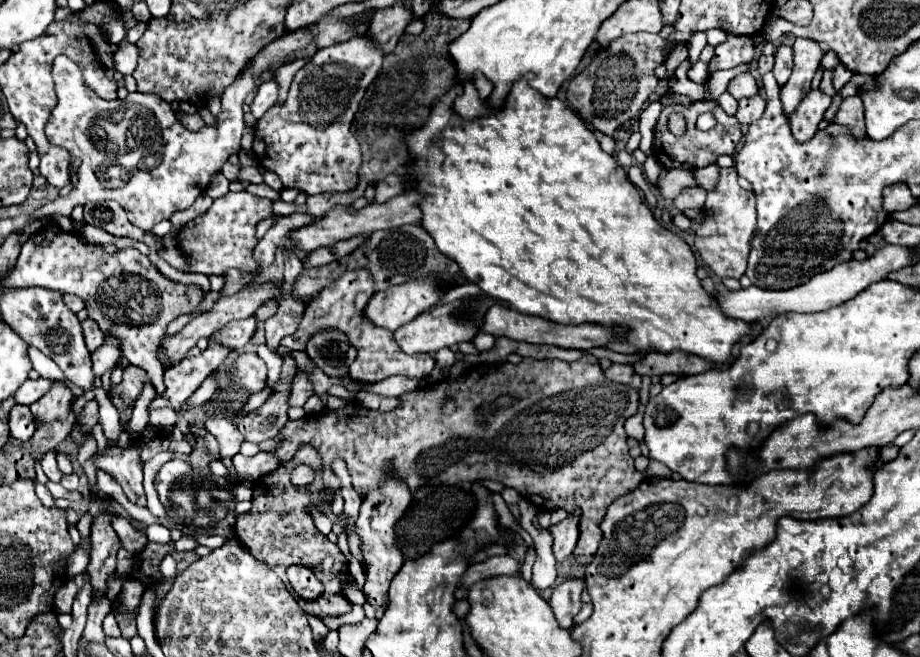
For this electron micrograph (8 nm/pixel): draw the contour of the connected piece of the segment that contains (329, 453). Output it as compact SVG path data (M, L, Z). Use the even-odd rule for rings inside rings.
M592 354L582 356L576 362L524 358L518 366L508 362L480 364L476 366L476 370L472 370L460 380L444 380L444 392L442 384L438 384L432 388L408 392L400 398L402 406L384 414L364 408L360 404L350 404L344 410L324 410L322 414L288 420L282 428L284 442L276 450L276 454L278 458L282 458L282 462L288 462L296 454L296 446L314 446L320 452L324 466L324 482L326 486L330 486L330 490L340 488L336 474L330 472L330 464L336 458L344 458L348 464L348 472L354 480L354 488L360 496L366 496L370 488L378 486L378 482L384 480L382 470L390 460L394 462L394 476L398 480L404 480L410 490L418 490L418 486L428 482L460 484L468 480L476 482L480 478L488 478L518 490L522 496L530 496L526 500L530 500L530 504L534 504L538 510L564 508L566 512L572 512L574 508L582 508L580 540L574 550L574 558L578 560L578 564L584 566L592 562L598 550L598 544L602 540L600 524L606 516L608 506L616 498L636 490L638 484L644 480L644 474L634 468L634 460L628 454L624 434L626 418L638 414L638 390L608 380ZM504 394L514 400L512 406L498 408L488 416L488 420L480 420L478 410L482 408L482 404L492 404ZM448 398L456 402L456 410L452 414L442 412L442 406Z

